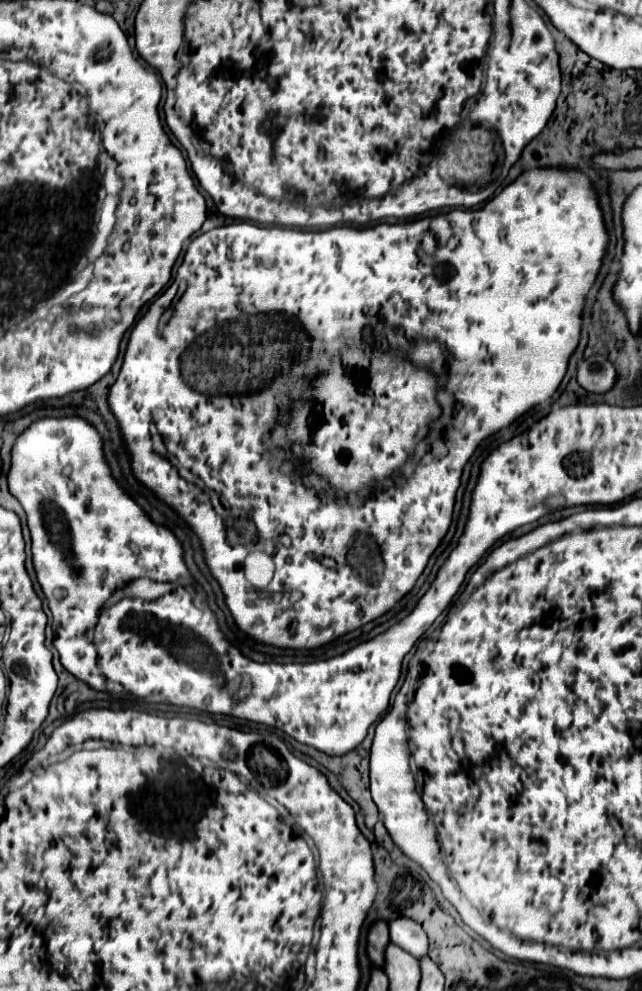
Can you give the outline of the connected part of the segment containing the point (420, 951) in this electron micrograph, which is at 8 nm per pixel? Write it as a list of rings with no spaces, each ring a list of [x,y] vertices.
[[[398,918],[396,922],[390,922],[390,940],[418,960],[428,956],[428,936],[424,934],[422,926],[410,918]]]

